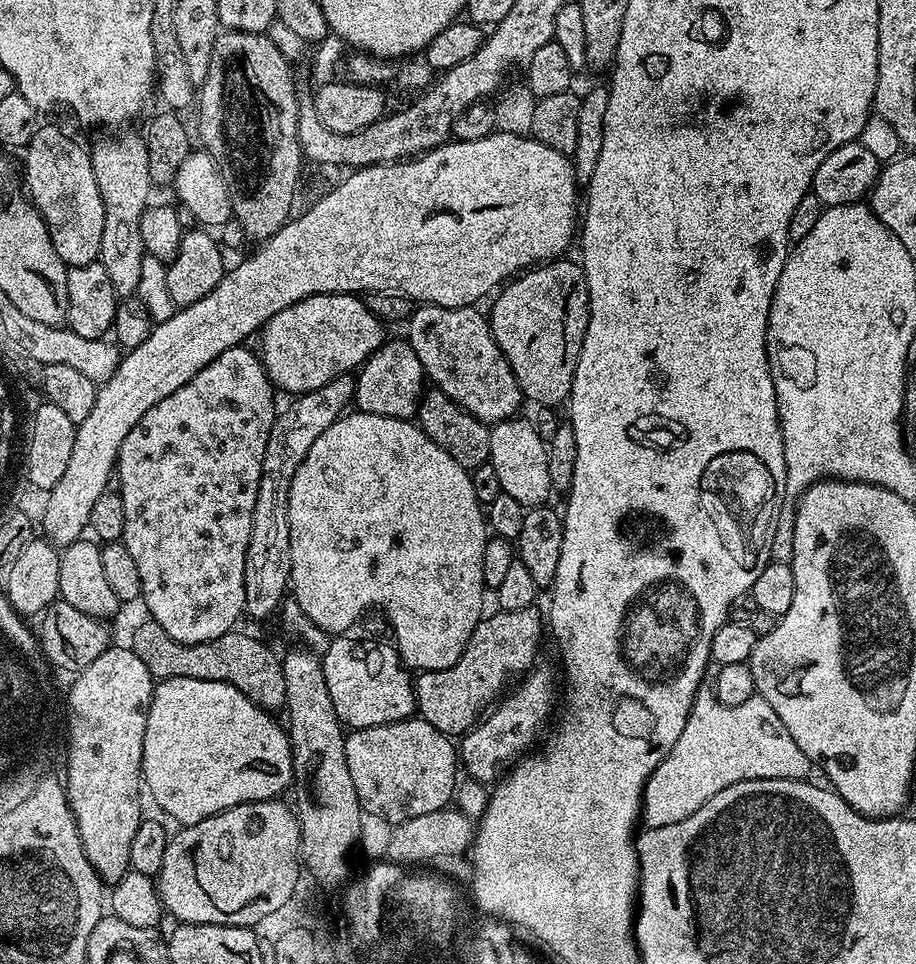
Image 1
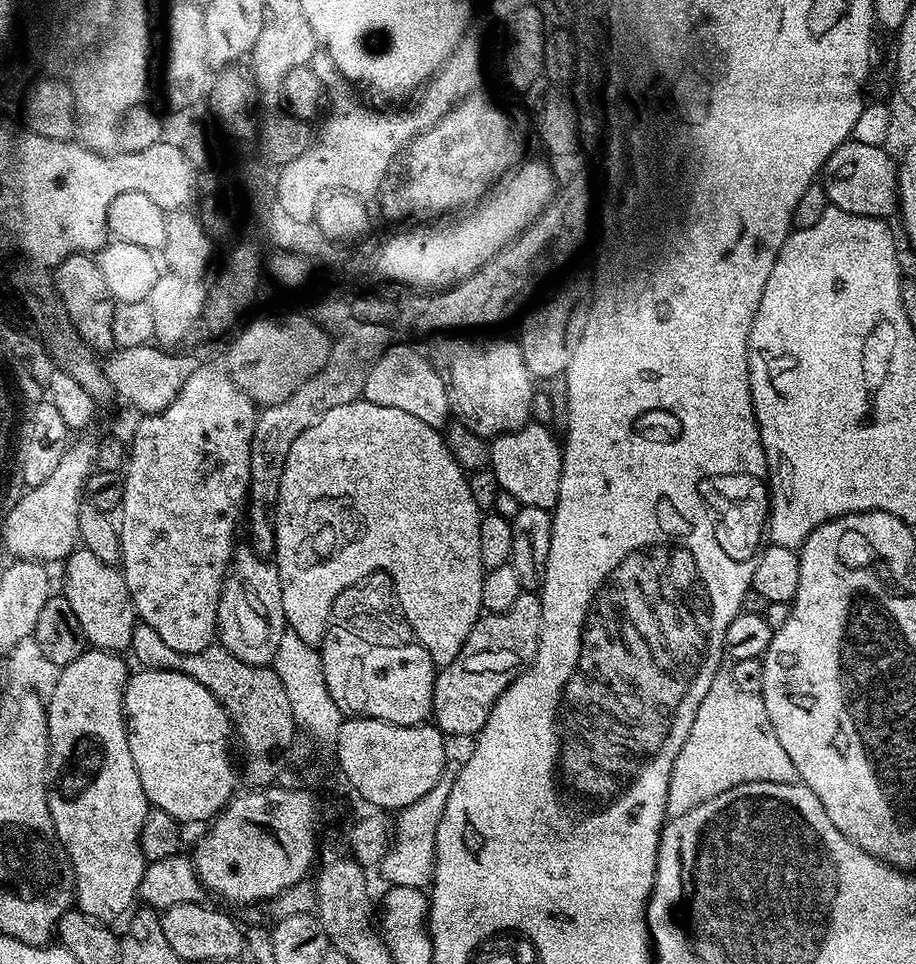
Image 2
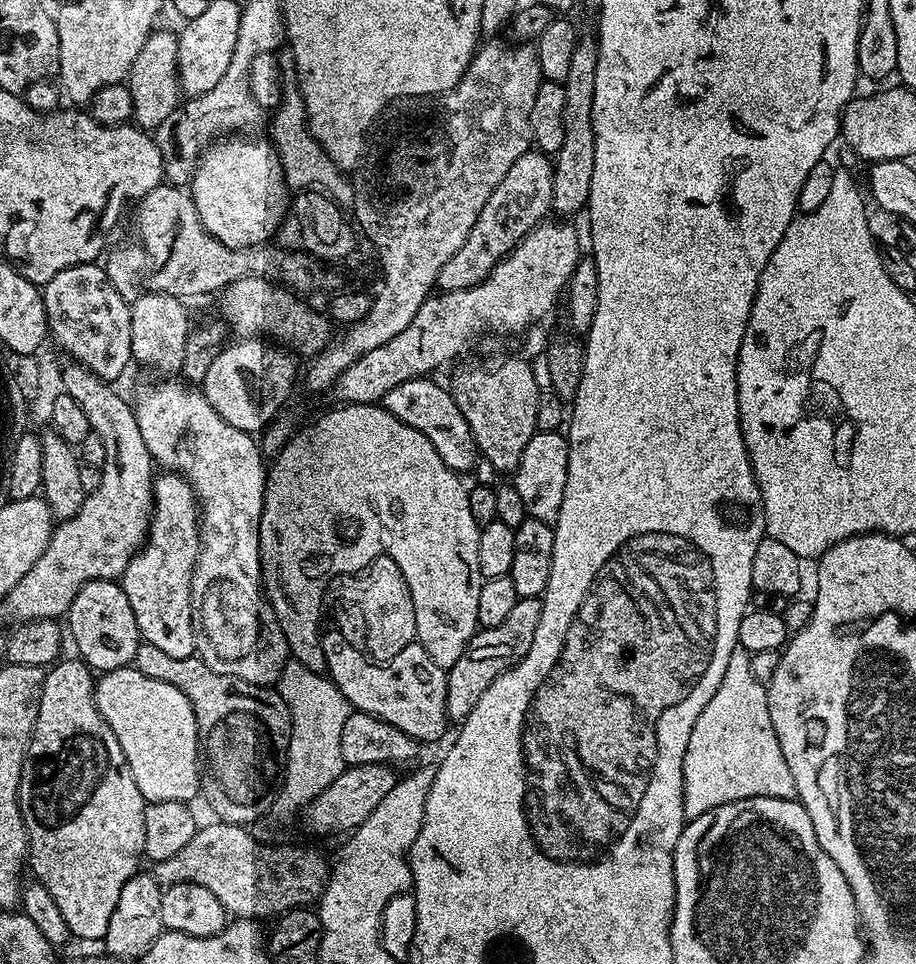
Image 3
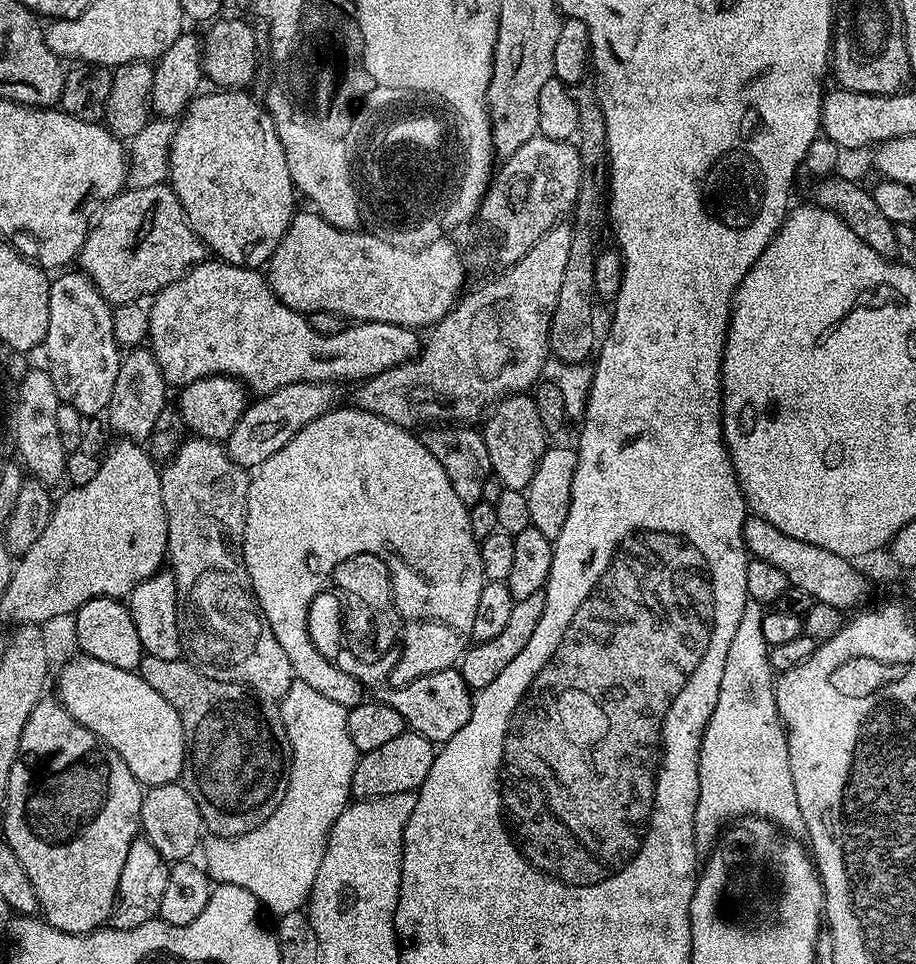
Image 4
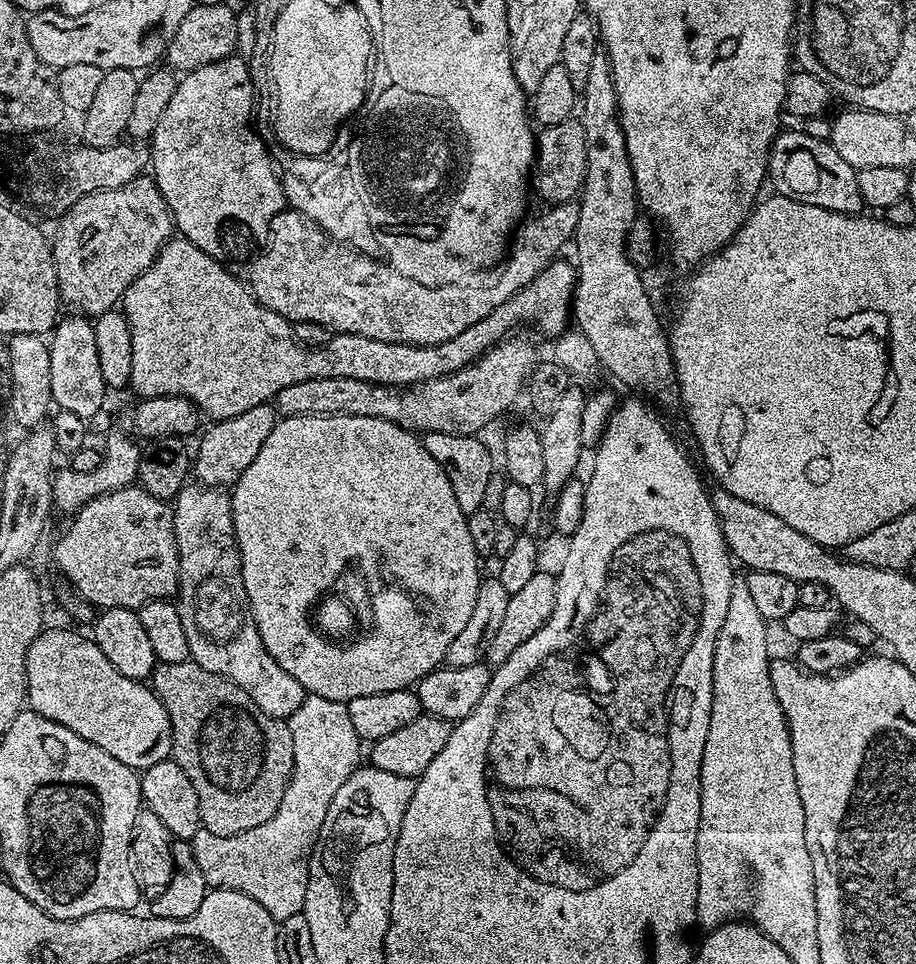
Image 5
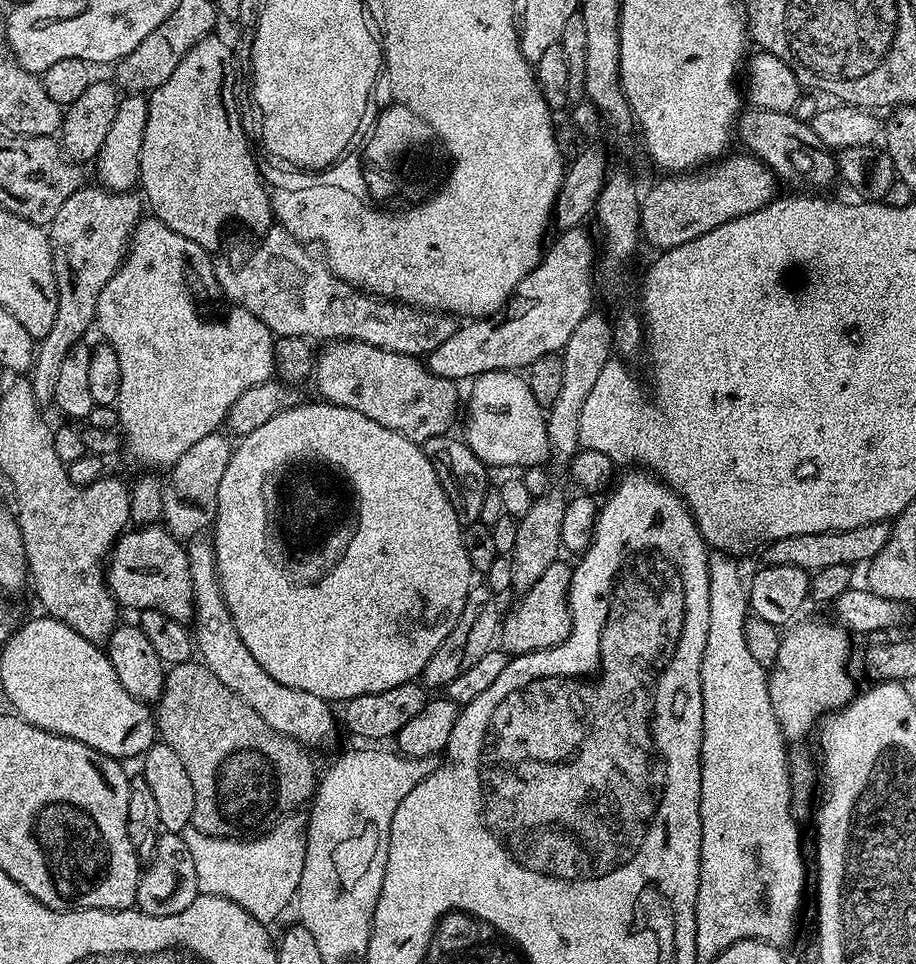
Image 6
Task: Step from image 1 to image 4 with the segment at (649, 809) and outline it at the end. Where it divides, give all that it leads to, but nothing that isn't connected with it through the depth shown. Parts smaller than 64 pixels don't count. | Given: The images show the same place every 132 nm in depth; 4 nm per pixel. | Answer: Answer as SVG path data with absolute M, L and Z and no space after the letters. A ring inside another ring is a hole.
M749 606L742 610L738 630L734 630L734 638L730 638L730 650L726 650L726 666L722 666L718 702L700 740L698 806L694 814L696 850L700 854L712 851L722 826L745 816L759 816L761 820L769 820L781 832L787 832L793 838L805 835L802 810L798 810L798 794L794 794L794 774L790 774L788 733L784 730L784 722L776 705L774 673L768 657L770 647L762 632L765 613L765 609L760 606Z

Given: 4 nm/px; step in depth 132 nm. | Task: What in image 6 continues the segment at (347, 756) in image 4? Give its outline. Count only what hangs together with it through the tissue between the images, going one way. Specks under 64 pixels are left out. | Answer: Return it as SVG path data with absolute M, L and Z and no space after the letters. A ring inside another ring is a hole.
M289 814L279 821L275 826L269 827L263 834L257 835L255 838L245 838L242 840L223 840L217 836L207 836L202 834L197 828L191 826L184 829L182 835L186 846L190 846L190 858L194 858L194 874L198 874L198 886L201 893L206 896L221 896L230 902L234 902L238 906L242 906L242 910L246 910L254 919L259 920L261 924L271 925L271 920L276 920L288 908L288 903L297 899L300 890L300 879L302 878L302 866L306 862L306 842L308 841L308 822L309 817L304 814Z

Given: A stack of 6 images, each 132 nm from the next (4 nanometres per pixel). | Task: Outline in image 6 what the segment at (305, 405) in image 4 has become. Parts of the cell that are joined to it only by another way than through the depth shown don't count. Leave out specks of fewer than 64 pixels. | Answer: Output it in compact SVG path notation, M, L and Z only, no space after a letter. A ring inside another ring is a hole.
M223 431L211 432L206 438L194 442L182 458L173 464L163 485L164 501L160 508L163 527L167 528L177 540L191 541L199 537L200 532L211 529L216 518L216 499L218 498L218 482L222 482L222 474L226 474L226 466L232 457L233 441Z

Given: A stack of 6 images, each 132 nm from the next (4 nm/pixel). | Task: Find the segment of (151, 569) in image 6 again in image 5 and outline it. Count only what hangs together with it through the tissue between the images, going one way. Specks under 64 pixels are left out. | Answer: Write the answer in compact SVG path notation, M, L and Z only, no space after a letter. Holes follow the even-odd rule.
M139 486L114 490L113 492L103 492L101 496L95 496L93 500L86 502L80 507L79 512L71 517L72 521L69 522L68 529L57 538L56 549L52 552L53 558L56 559L57 570L76 587L75 595L79 599L87 600L89 604L100 610L105 608L134 608L138 610L143 604L151 600L167 600L175 597L180 586L180 571L178 570L180 555L176 545L176 531L172 521L172 509L173 505L171 503L159 500Z

